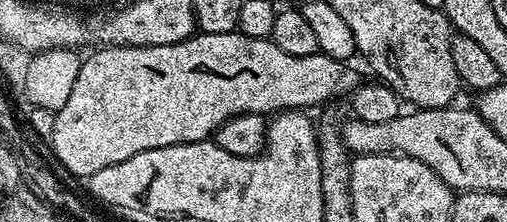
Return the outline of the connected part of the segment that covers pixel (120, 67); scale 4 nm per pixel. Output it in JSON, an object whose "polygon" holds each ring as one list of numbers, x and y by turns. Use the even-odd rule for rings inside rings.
{"polygon":[[199,32,191,38,182,40,178,44,169,46,105,46,96,48,89,58,85,57,80,64,78,80,74,80,74,88,70,92,66,104,55,111,52,118,52,150,56,158,72,174,77,174,80,180,87,180,94,172,101,168,110,168,110,164,122,164,122,160,130,160,130,156,138,156,138,152,146,152,154,148,166,148,174,144,190,144,211,139,216,130,225,122,239,114,263,114,275,116,285,110,307,111,307,106,320,106,323,102,332,102,335,98,351,95,358,85,356,70,348,62,339,62,325,54,314,56,290,56,290,52,282,52,278,44,274,44,271,38,255,38,239,32,231,34,201,34]]}

